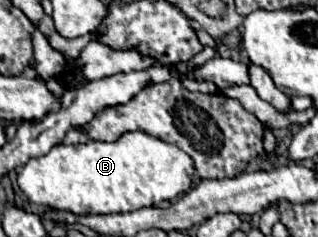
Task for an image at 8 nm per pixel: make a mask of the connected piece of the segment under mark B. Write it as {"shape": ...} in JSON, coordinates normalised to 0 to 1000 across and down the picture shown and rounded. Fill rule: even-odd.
{"shape":[[[412,553],[374,578],[355,603],[324,595],[280,595],[255,612],[173,612],[148,654],[91,671],[60,722],[60,789],[85,823],[91,848],[154,873],[223,890],[236,907],[280,907],[280,899],[399,899],[450,873],[494,865],[519,840],[557,840],[563,823],[588,814],[607,772],[607,679],[601,662],[550,612],[531,612],[494,578],[475,578],[450,553]]]}

